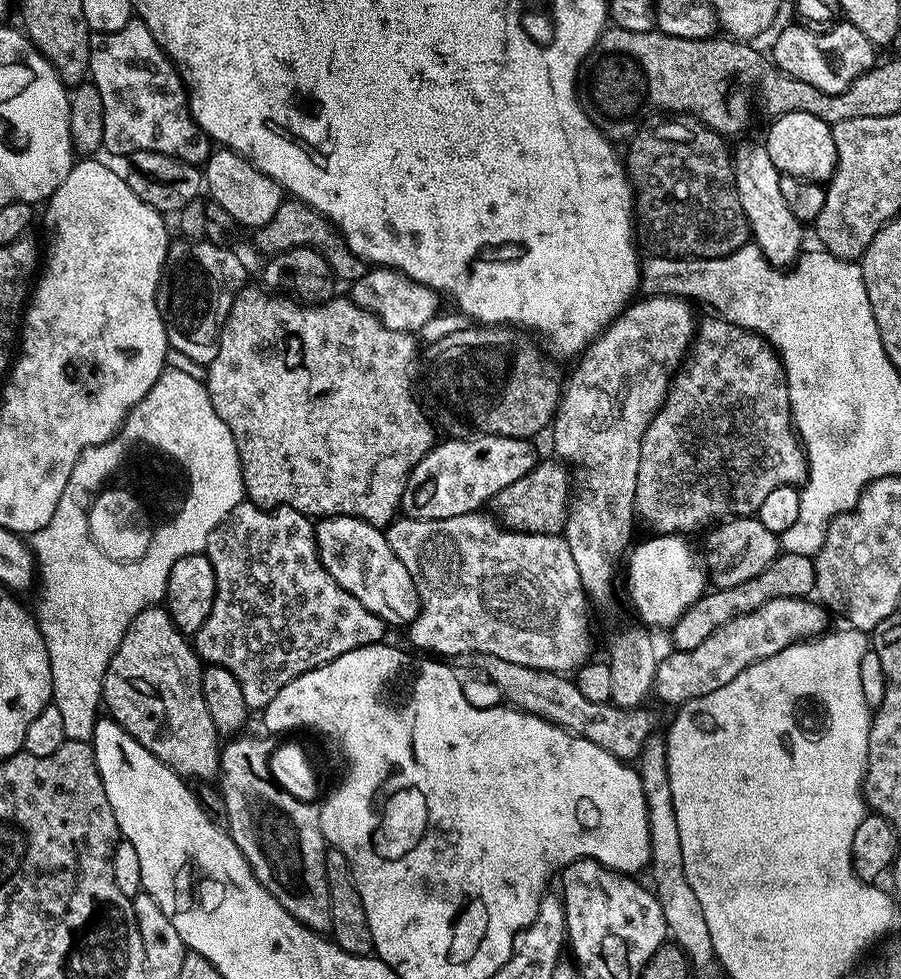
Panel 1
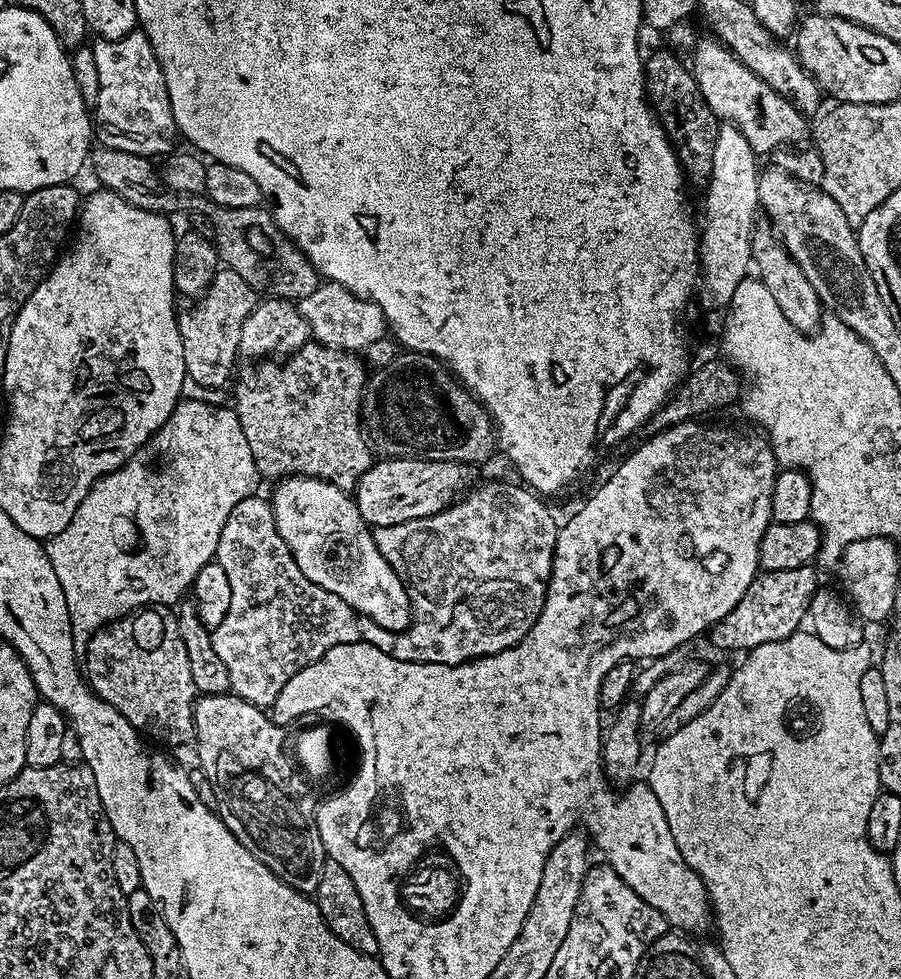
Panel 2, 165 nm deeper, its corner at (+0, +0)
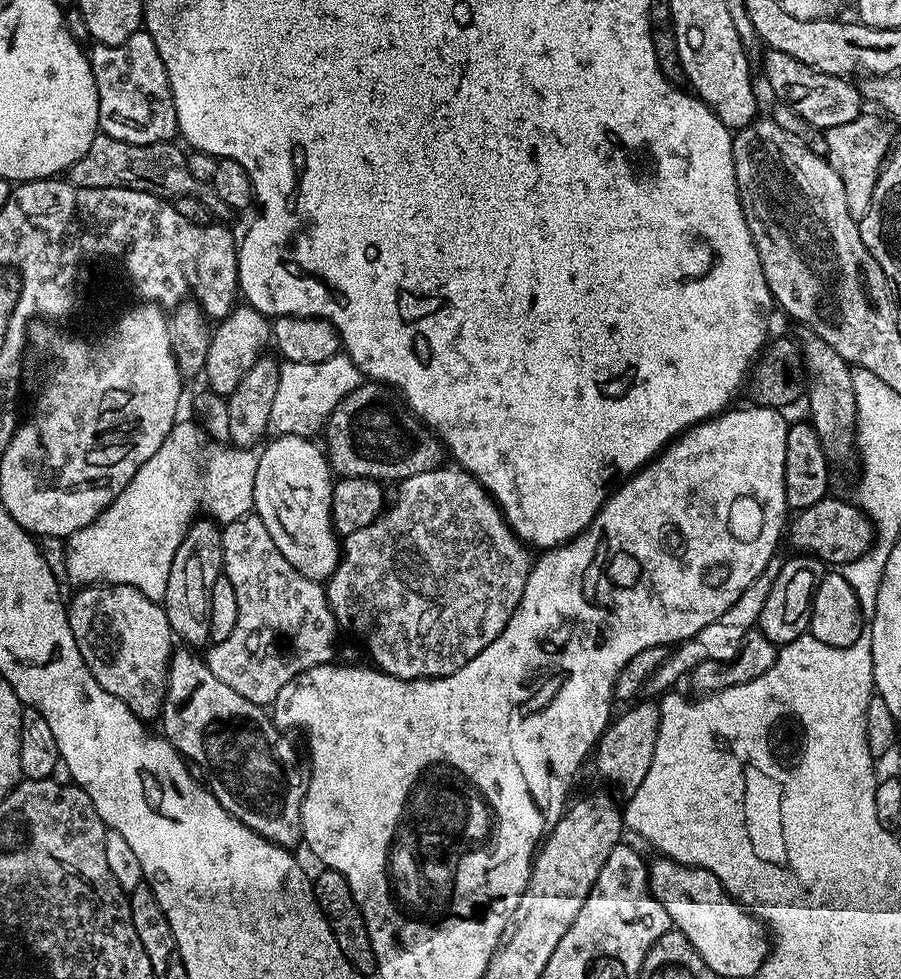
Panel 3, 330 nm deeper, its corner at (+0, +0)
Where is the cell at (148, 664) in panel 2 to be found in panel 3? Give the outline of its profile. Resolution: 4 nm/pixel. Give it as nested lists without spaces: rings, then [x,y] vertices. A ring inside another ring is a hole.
[[[125,584],[84,586],[77,592],[80,593],[66,604],[68,621],[74,642],[78,642],[78,654],[82,654],[90,674],[94,674],[94,682],[98,682],[106,694],[114,694],[114,698],[126,702],[126,706],[130,706],[132,713],[140,720],[159,721],[164,711],[168,664],[172,661],[174,651],[172,627],[163,607],[157,601],[146,598],[146,594]]]

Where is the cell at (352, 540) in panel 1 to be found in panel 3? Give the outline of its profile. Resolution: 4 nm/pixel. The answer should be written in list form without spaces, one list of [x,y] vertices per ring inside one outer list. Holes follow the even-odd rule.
[[[277,436],[263,445],[264,452],[259,453],[258,474],[254,474],[255,515],[262,518],[262,526],[270,530],[274,546],[282,550],[282,558],[294,566],[306,578],[317,582],[327,581],[333,570],[340,564],[341,541],[332,526],[332,485],[334,473],[328,466],[325,449],[307,436]]]

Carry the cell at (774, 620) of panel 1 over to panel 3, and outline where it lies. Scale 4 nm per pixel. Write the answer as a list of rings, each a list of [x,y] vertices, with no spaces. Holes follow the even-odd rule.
[[[633,703],[624,713],[617,715],[608,725],[600,743],[594,749],[596,768],[604,780],[617,784],[624,791],[625,797],[634,794],[638,786],[642,786],[642,778],[646,778],[650,771],[650,762],[654,762],[654,746],[658,740],[658,726],[660,725],[660,710],[655,703]]]

